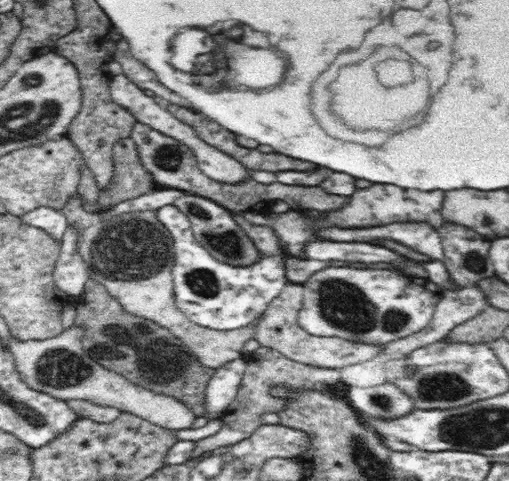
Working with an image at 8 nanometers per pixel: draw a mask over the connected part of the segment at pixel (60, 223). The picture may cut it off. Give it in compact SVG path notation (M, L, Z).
M36 208L36 210L20 216L20 222L24 226L32 226L32 228L38 228L38 230L50 234L60 244L62 244L64 234L68 232L66 228L70 226L64 212L56 212L52 208Z

